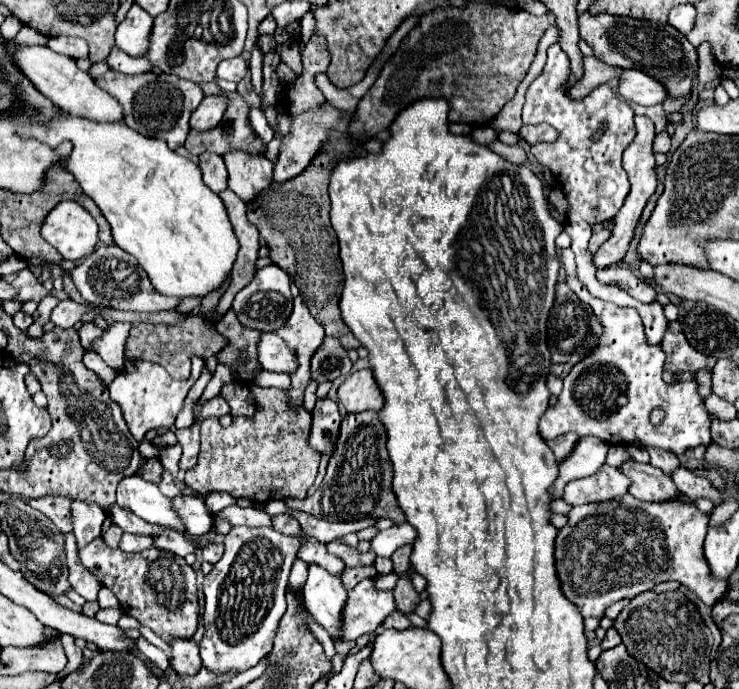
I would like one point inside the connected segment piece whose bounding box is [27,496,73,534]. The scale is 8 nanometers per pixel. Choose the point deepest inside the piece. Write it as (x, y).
(58, 508)

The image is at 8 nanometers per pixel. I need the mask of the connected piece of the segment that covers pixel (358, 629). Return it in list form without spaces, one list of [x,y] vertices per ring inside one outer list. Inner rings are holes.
[[[373,580],[359,582],[353,590],[349,590],[347,604],[343,606],[341,640],[356,641],[361,635],[373,632],[393,610],[395,598],[389,590],[377,590]]]

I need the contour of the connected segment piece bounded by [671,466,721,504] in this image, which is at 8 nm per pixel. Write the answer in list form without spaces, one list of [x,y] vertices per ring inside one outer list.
[[[677,468],[673,472],[673,482],[677,486],[679,492],[687,494],[691,500],[699,500],[699,498],[707,498],[713,504],[721,504],[721,492],[717,488],[713,488],[705,478],[695,476],[693,472],[689,472],[687,468]]]

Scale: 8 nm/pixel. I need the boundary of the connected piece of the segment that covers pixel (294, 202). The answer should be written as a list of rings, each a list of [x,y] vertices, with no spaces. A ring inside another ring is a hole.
[[[331,130],[327,140],[323,142],[323,148],[319,148],[319,152],[315,154],[307,170],[303,170],[303,174],[283,184],[273,182],[251,204],[247,204],[247,216],[251,224],[255,224],[259,234],[267,240],[269,258],[293,278],[313,318],[325,328],[325,334],[335,336],[343,344],[343,348],[357,348],[359,342],[353,338],[353,334],[341,320],[341,312],[337,306],[343,290],[343,272],[341,272],[337,236],[329,224],[327,184],[329,184],[333,160],[341,158],[351,150],[361,150],[361,148],[347,142],[343,134]],[[307,200],[311,202],[311,208],[315,206],[315,214],[307,214]]]

